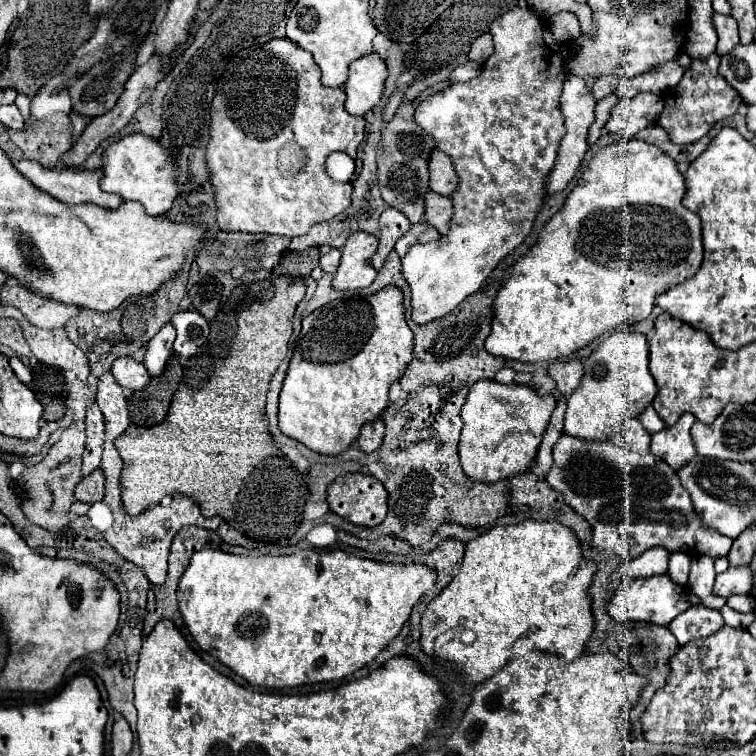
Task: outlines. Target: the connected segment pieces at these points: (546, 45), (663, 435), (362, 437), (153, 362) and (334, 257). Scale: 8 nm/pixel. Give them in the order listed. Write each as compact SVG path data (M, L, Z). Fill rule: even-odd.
M513 7L509 9L507 13L503 13L501 17L497 17L493 23L491 23L491 35L493 35L493 47L495 51L491 53L491 57L483 63L483 71L481 75L477 75L475 79L471 79L469 83L453 83L449 85L445 91L439 91L439 93L433 93L429 95L427 99L423 99L417 109L415 109L415 123L427 131L433 139L435 139L435 147L439 151L443 151L451 161L453 161L453 167L455 167L455 173L459 177L459 185L455 189L455 193L451 195L451 201L453 201L453 215L451 215L451 223L449 223L449 233L439 237L437 241L429 241L429 243L419 243L419 245L413 245L409 249L409 255L405 255L403 259L403 277L407 279L409 287L411 287L411 319L419 325L423 323L429 323L433 319L439 319L443 315L447 315L449 311L453 311L463 299L467 299L471 293L475 293L483 283L485 279L489 277L489 273L495 269L495 265L507 255L511 253L531 231L533 227L533 221L543 205L543 199L545 199L545 183L549 179L549 173L555 165L555 159L557 159L557 153L559 153L559 145L561 145L561 139L565 135L565 115L561 111L561 105L559 105L559 99L561 99L561 93L563 93L563 83L569 79L571 75L571 67L569 67L569 59L571 59L571 43L563 43L563 41L557 41L553 37L553 33L549 31L549 27L543 23L543 19L539 19L529 7Z
M685 413L679 417L679 421L671 427L665 427L651 435L651 453L659 459L663 459L673 469L679 469L695 455L695 445L691 439L691 425L695 423L695 417L691 413Z
M377 419L377 421L371 421L371 423L365 423L365 427L363 427L363 431L359 433L359 437L357 437L357 445L365 451L365 453L371 453L371 451L375 451L379 445L381 445L381 441L383 441L383 421L381 419Z
M165 323L161 331L147 343L147 353L143 357L143 363L147 363L149 375L161 375L165 369L165 363L173 351L175 341L175 327L171 323Z
M329 249L325 255L321 255L319 259L319 267L325 273L335 273L339 267L339 259L341 259L341 251L339 249Z

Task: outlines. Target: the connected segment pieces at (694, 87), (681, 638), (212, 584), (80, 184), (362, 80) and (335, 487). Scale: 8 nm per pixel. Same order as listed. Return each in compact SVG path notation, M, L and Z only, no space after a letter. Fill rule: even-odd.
M709 57L707 61L693 61L675 91L665 93L665 109L659 117L659 125L669 133L673 143L693 143L701 139L717 121L731 117L737 111L741 97L729 83L723 81L723 77L717 73L717 67L719 57Z
M693 605L683 615L675 617L667 627L677 637L677 641L681 645L685 645L687 641L713 635L723 625L725 623L723 623L723 617L719 611L703 607L703 605Z
M201 549L191 557L179 581L177 601L191 637L203 651L217 657L251 685L285 689L337 681L355 673L365 663L373 661L399 631L403 641L413 643L413 653L419 653L421 617L419 613L411 615L411 611L435 583L437 571L425 563L381 563L353 557L345 551L319 553L313 549L299 549L291 555L239 557L219 549Z
M13 161L13 165L39 189L49 193L51 197L77 205L77 203L95 203L101 207L115 209L123 203L119 195L105 193L99 187L101 171L85 171L85 169L43 169L35 161Z
M369 53L349 65L349 79L345 83L345 109L351 115L367 115L381 99L387 67L379 53Z
M347 473L337 477L327 489L331 511L353 525L377 527L387 515L387 489L373 475Z

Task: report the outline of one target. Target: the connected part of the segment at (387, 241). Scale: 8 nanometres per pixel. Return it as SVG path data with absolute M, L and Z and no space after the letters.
M387 207L381 217L379 217L379 227L381 227L381 233L379 233L379 247L371 259L373 267L379 269L379 265L383 265L385 257L389 255L389 251L395 247L395 241L407 233L407 229L411 227L409 219L397 211L395 207Z

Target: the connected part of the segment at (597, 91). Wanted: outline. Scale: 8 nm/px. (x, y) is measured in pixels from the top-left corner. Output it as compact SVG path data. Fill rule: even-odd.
M605 75L605 77L599 77L599 79L597 79L597 83L595 83L595 87L593 87L593 95L595 95L597 99L603 99L603 97L607 97L609 93L613 93L617 87L619 87L619 77L615 77L615 75Z

